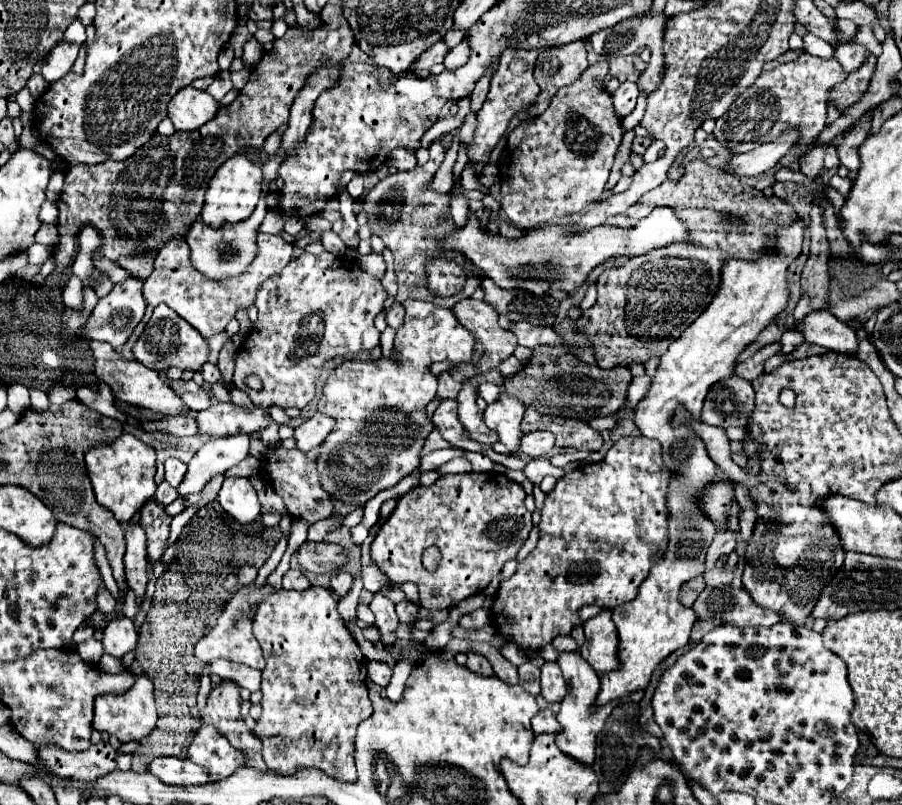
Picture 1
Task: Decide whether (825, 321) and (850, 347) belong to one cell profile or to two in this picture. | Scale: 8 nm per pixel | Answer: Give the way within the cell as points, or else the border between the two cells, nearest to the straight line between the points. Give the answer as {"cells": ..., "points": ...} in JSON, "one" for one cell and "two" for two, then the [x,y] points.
{"cells":"one","points":[[851,341]]}

